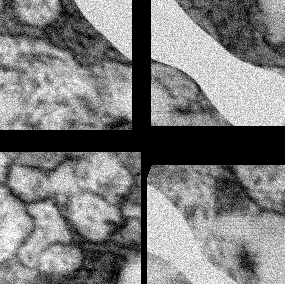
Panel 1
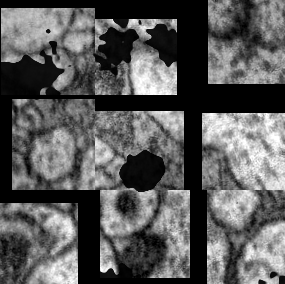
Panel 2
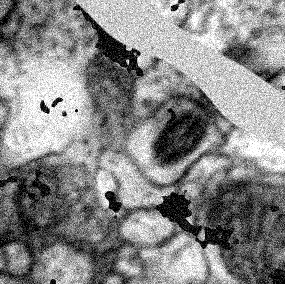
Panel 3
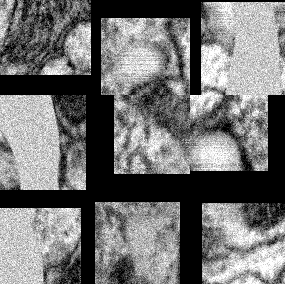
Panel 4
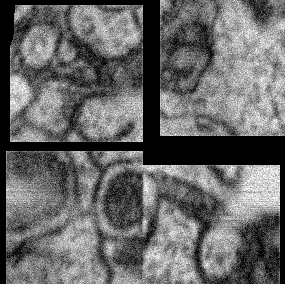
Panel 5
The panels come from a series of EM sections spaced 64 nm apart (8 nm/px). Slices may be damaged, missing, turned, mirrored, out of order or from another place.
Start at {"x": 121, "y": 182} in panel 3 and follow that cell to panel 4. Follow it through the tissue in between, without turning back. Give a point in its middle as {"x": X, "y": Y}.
{"x": 268, "y": 260}

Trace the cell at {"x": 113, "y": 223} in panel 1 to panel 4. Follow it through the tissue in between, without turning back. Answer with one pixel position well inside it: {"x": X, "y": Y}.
{"x": 0, "y": 172}

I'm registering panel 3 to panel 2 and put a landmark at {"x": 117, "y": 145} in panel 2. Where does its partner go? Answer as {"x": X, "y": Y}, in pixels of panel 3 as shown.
{"x": 99, "y": 169}

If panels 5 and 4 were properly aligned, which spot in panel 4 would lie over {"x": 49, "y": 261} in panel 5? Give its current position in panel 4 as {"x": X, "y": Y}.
{"x": 49, "y": 229}

